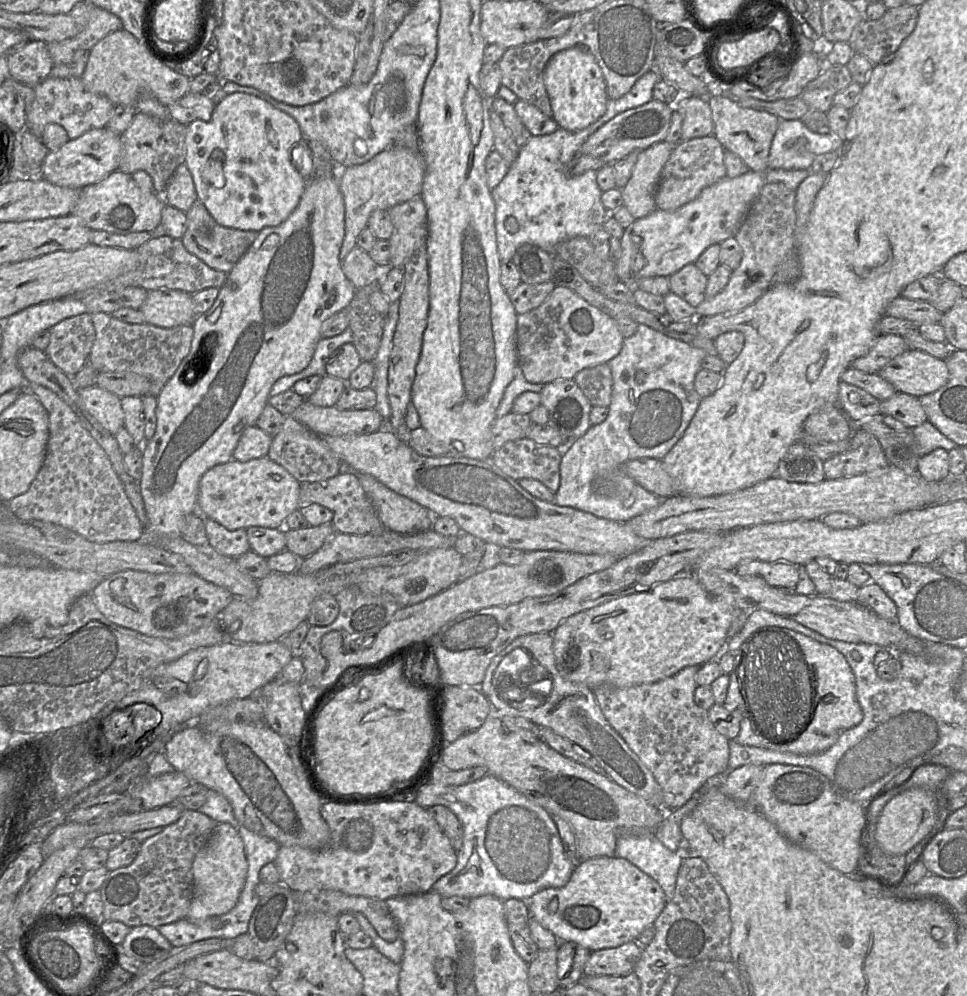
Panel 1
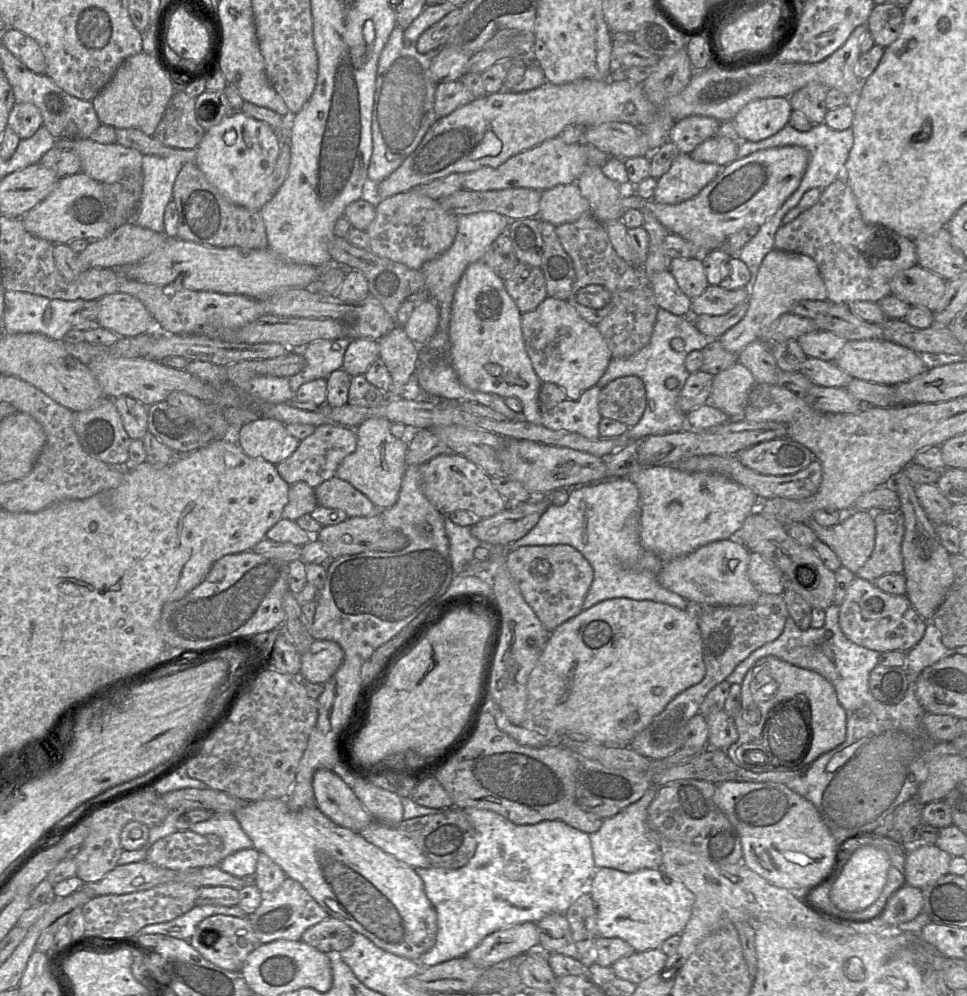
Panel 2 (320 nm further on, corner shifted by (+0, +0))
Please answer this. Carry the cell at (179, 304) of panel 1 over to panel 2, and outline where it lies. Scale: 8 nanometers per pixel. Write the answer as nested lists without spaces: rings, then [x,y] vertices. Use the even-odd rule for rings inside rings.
[[[113,293],[97,300],[97,323],[121,337],[135,337],[153,331],[154,319],[137,298],[126,293]]]

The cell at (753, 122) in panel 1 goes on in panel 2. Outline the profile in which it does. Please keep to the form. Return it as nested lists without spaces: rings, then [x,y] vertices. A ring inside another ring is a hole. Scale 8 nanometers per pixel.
[[[788,97],[755,99],[743,106],[732,122],[740,141],[756,142],[788,124],[792,110]]]

